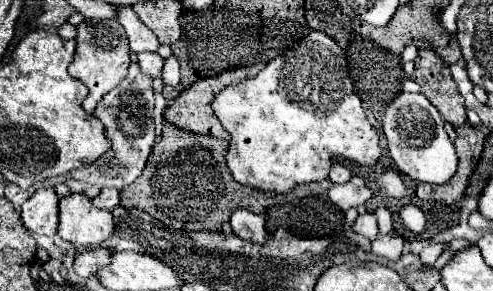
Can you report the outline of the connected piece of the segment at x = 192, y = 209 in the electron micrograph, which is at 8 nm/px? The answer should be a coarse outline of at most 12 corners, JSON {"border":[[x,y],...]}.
{"border":[[164,122],[120,190],[172,230],[220,232],[236,208],[302,194],[238,184],[226,140]]}

